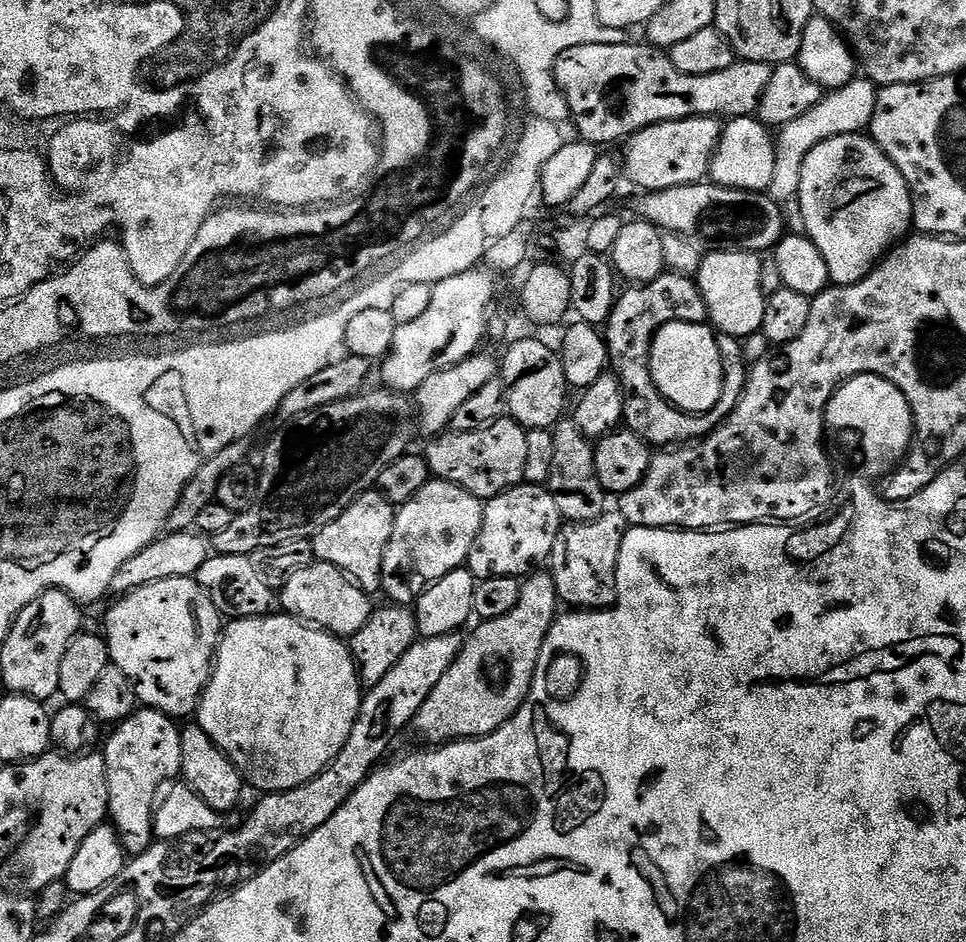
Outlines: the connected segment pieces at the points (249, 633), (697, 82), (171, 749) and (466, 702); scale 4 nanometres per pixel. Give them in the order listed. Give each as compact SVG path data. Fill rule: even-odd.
M277 614L274 616L259 616L245 620L232 620L223 629L219 645L214 657L214 667L208 683L204 685L204 692L200 695L199 705L194 713L195 723L199 724L206 734L234 762L234 766L249 785L261 788L261 793L285 792L291 788L302 786L313 780L319 772L323 772L332 760L346 746L346 738L350 738L350 730L354 730L354 722L358 718L358 710L362 699L362 685L360 677L356 675L356 664L352 660L349 645L343 639L337 638L330 632L323 631L315 626L309 626L294 616Z
M627 42L620 45L574 46L557 59L555 76L557 86L568 103L570 124L576 127L576 132L580 135L577 137L589 144L603 146L612 144L615 140L627 141L635 132L641 132L643 128L649 128L658 122L685 120L687 116L752 116L759 109L762 94L766 94L772 69L771 64L740 60L721 72L691 76L682 74L682 70L674 66L667 51L653 48L647 42Z
M141 707L139 710L121 720L111 729L112 737L104 744L102 755L108 766L108 810L111 823L120 835L120 841L125 853L139 854L147 850L154 843L153 815L158 804L156 791L164 779L175 781L180 776L180 763L182 762L181 729L176 728L177 721L158 712L155 708Z
M544 570L529 575L520 585L518 606L514 606L510 614L497 620L477 623L478 626L473 630L472 637L469 635L465 639L464 648L458 654L454 666L450 666L450 670L454 670L454 672L450 671L450 674L454 674L452 680L441 678L434 686L430 698L422 702L422 710L418 710L418 714L413 718L411 731L416 731L425 740L425 745L443 746L459 739L471 740L478 736L488 736L494 730L501 728L510 718L514 718L514 714L528 697L538 654L546 642L546 634L550 626L558 615L556 604L558 605L558 597L551 575Z

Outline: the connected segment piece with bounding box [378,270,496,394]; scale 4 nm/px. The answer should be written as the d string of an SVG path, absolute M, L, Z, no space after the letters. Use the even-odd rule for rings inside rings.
M471 270L436 282L430 307L414 322L397 324L392 349L378 368L385 389L401 394L415 393L430 374L477 355L479 348L476 347L484 331L487 333L490 328L488 307L496 296L493 273L480 271Z

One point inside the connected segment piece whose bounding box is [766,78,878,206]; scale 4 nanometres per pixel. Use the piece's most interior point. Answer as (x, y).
(847, 111)

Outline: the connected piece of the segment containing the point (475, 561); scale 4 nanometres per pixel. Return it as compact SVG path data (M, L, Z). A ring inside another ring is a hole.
M523 483L484 504L484 521L472 543L466 567L477 581L503 576L527 577L549 559L562 517L547 487Z

